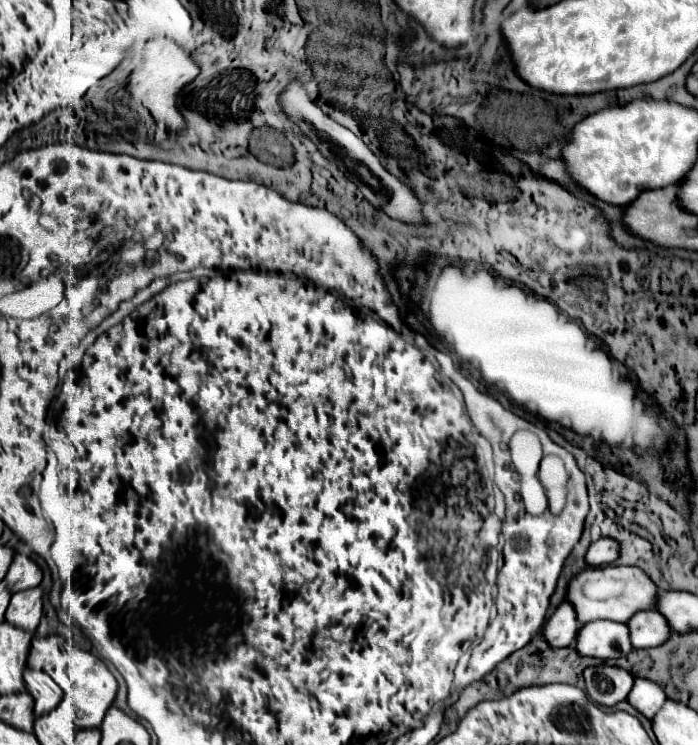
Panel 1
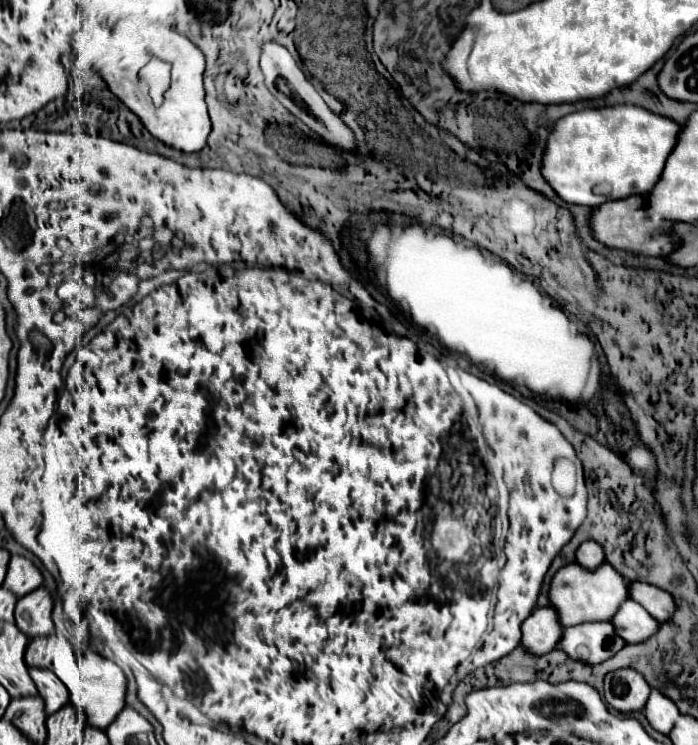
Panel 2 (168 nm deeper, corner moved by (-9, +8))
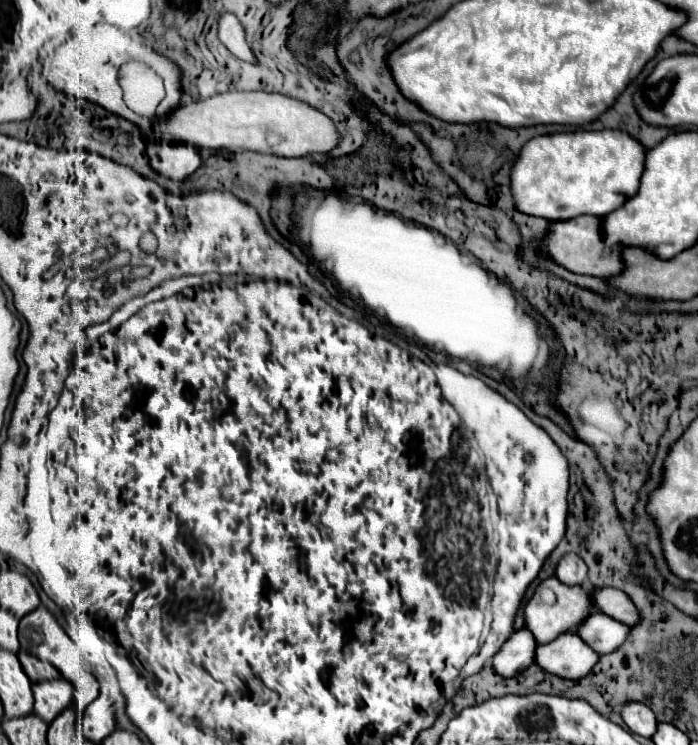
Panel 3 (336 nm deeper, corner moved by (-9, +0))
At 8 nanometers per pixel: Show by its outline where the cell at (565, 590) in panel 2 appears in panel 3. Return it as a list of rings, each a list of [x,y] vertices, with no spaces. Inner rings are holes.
[[[548,577],[536,587],[532,599],[524,607],[524,627],[532,633],[532,637],[538,645],[544,645],[566,631],[574,631],[576,625],[580,625],[582,619],[586,615],[590,615],[590,611],[592,611],[590,593],[586,589],[560,585],[560,581],[556,577]]]

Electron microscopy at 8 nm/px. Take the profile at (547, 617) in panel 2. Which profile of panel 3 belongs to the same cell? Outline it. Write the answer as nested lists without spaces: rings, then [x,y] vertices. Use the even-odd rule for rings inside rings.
[[[520,629],[508,637],[508,641],[496,651],[492,667],[502,677],[514,677],[518,671],[534,663],[536,643],[526,629]]]

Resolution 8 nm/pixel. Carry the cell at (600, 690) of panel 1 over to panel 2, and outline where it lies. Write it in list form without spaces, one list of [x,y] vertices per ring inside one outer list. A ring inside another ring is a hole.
[[[632,667],[610,671],[604,677],[604,699],[622,713],[642,711],[646,697],[650,695],[650,685]]]

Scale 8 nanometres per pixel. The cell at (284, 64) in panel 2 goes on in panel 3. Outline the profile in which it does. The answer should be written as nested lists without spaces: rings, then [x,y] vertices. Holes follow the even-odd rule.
[[[220,13],[218,17],[218,39],[220,43],[242,61],[254,63],[254,55],[250,53],[250,45],[246,45],[246,35],[238,19],[230,13]]]

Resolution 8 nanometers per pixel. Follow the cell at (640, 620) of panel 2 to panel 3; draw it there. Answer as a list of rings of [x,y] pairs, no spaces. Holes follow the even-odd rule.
[[[592,611],[582,625],[576,627],[576,635],[596,653],[612,653],[616,651],[628,637],[630,627],[622,625],[610,617],[602,617],[602,613]]]

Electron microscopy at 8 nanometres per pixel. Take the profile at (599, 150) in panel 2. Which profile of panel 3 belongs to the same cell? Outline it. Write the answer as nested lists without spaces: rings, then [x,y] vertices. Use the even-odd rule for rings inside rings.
[[[614,129],[534,137],[520,149],[510,169],[514,209],[548,221],[580,215],[604,217],[638,193],[644,153],[646,149],[636,139]]]

